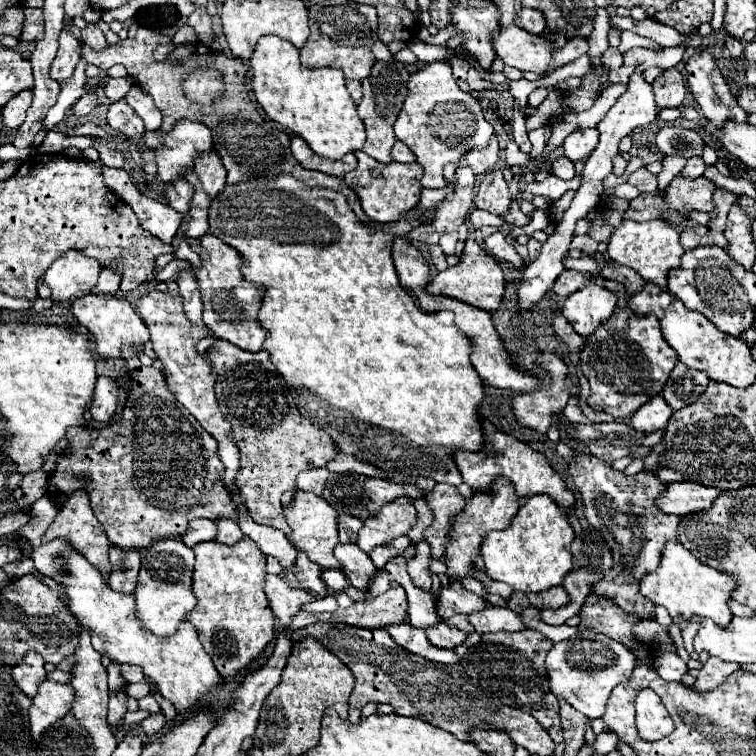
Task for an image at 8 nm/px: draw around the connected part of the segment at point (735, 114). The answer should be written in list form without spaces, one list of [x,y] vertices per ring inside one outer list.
[[[699,51],[691,55],[685,63],[687,87],[691,89],[703,115],[715,125],[723,125],[727,119],[745,123],[747,113],[739,107],[737,99],[731,95],[723,73],[711,51]]]

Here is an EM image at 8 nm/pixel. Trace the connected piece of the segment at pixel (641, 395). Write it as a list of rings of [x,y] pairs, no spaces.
[[[629,307],[613,311],[613,315],[583,341],[583,355],[579,355],[579,367],[591,387],[587,405],[619,419],[631,417],[641,405],[663,391],[677,359],[677,351],[663,339],[655,315],[635,315]]]

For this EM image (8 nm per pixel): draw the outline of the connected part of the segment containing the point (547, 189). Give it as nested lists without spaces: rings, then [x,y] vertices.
[[[549,175],[549,177],[543,181],[543,195],[553,201],[553,199],[559,199],[559,195],[563,195],[565,191],[576,191],[580,187],[580,184],[581,176],[565,181],[559,179],[559,177],[555,177],[555,175]]]

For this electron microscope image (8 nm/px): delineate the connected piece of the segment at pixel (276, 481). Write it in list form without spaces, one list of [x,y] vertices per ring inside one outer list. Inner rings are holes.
[[[217,341],[207,359],[215,367],[217,383],[215,395],[225,419],[233,425],[233,437],[241,453],[241,469],[237,473],[237,485],[243,493],[245,507],[253,521],[291,533],[281,504],[281,495],[295,489],[295,477],[299,471],[325,467],[339,449],[331,443],[331,437],[323,433],[321,427],[315,427],[309,419],[299,415],[287,385],[275,365],[271,363],[267,351],[251,353],[235,347],[227,341]]]

